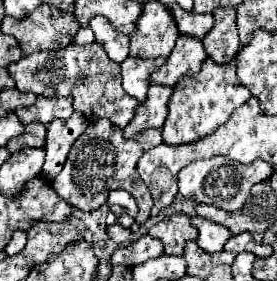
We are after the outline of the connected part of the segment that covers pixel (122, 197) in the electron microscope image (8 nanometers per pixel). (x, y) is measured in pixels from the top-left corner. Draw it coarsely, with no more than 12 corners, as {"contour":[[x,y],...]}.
{"contour":[[125,190],[110,191],[107,204],[122,206],[131,217],[138,214],[135,199]]}

